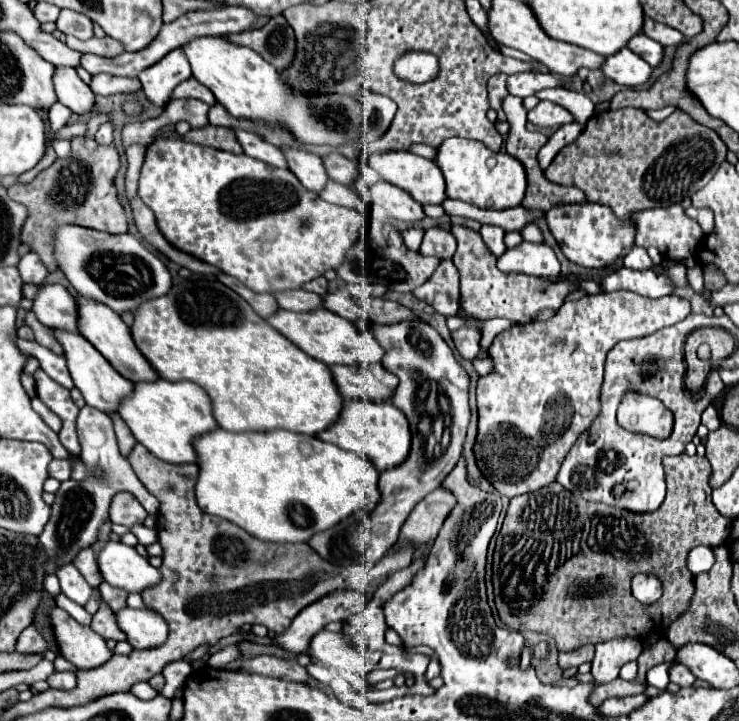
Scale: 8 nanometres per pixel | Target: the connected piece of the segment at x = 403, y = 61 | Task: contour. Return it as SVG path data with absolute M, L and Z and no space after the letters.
M406 51L394 61L392 69L394 69L394 75L400 77L402 81L408 81L412 85L422 85L438 77L440 65L434 53Z

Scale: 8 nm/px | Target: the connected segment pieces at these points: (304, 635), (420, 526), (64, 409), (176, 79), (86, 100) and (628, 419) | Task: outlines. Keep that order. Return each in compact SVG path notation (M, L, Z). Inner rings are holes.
M342 589L328 593L316 603L304 607L292 621L288 631L274 637L274 641L292 653L306 653L312 637L332 621L346 621L362 611L364 595L354 589Z
M444 485L436 487L408 515L400 531L400 543L412 541L420 547L434 541L434 537L438 535L440 527L444 525L444 519L448 519L454 505L456 505L454 493L448 491Z
M42 369L34 373L36 379L36 395L42 399L42 403L52 409L60 419L62 419L62 429L60 429L60 441L62 445L74 453L80 455L80 443L76 437L76 417L78 417L78 407L70 397L70 391L50 379Z
M178 47L152 67L144 69L140 73L140 83L148 101L152 101L154 105L166 105L172 89L184 79L188 79L190 73L192 71L188 59L184 57L184 49Z
M58 67L54 73L54 87L58 101L70 107L76 115L90 113L96 103L92 89L76 75L72 67Z
M626 391L618 407L618 423L628 431L662 440L672 435L674 415L656 397Z

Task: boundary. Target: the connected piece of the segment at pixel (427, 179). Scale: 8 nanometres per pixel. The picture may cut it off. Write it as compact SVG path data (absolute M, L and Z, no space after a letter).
M396 151L396 153L378 153L378 155L370 155L366 153L366 163L378 171L382 175L384 181L408 191L418 203L422 205L440 205L446 199L446 183L444 177L440 173L440 167L434 165L434 161L418 157L410 151Z

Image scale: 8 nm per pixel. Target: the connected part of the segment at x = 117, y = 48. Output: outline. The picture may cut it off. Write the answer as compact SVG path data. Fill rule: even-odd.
M68 35L68 37L66 37L66 45L68 45L70 49L74 49L74 51L80 51L80 53L94 53L94 55L108 57L108 59L118 57L118 55L124 53L124 45L120 45L120 41L116 41L114 37L108 37L108 35L102 37L102 39L92 37L92 39L86 39L86 41Z

